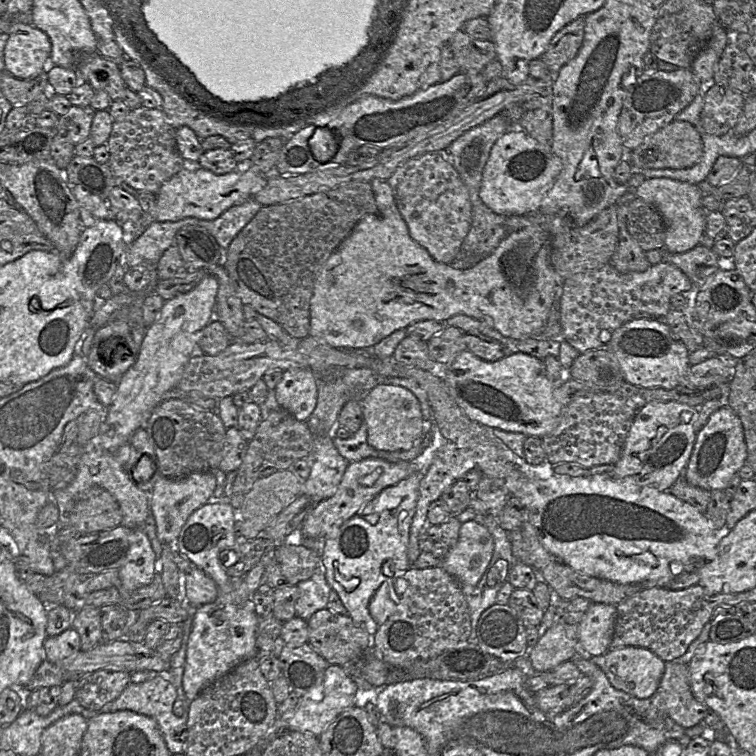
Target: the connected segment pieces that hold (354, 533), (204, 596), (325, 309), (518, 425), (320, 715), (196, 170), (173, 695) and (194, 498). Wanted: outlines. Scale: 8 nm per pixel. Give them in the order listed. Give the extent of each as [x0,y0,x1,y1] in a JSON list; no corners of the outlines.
[[321,471,425,636],[184,566,217,607],[309,178,563,349],[434,350,571,438],[270,664,358,737],[123,160,267,245],[101,675,188,754],[150,472,216,545]]

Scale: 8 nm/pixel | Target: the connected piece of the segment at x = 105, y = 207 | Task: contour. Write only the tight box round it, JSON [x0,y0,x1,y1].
[69,185,116,228]

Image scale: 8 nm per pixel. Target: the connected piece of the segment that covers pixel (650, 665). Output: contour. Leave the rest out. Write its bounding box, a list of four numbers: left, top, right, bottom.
[591,647,666,699]

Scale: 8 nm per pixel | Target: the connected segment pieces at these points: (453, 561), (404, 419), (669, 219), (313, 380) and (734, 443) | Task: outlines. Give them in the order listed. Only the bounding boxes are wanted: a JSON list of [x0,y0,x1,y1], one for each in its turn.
[[440,523,494,586],[360,384,424,451],[635,177,707,253],[274,368,317,422],[684,406,747,490]]

